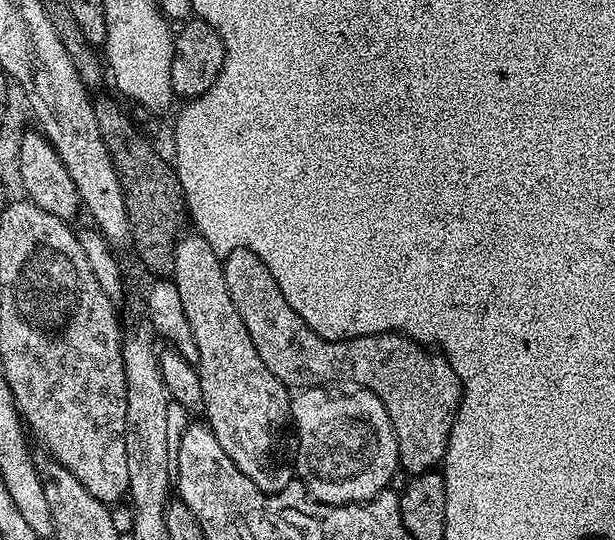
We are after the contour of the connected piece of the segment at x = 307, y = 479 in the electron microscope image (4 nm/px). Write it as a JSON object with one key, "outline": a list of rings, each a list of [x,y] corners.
{"outline":[[[325,385],[297,390],[290,399],[290,423],[296,426],[296,471],[299,482],[318,501],[330,505],[367,503],[383,491],[393,490],[396,474],[401,474],[398,433],[386,413],[386,405],[365,387]]]}

